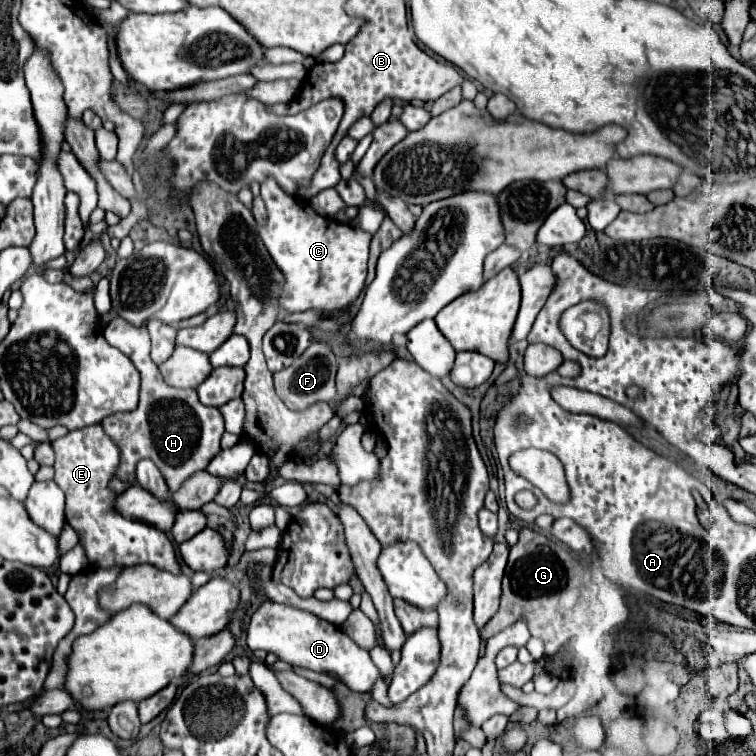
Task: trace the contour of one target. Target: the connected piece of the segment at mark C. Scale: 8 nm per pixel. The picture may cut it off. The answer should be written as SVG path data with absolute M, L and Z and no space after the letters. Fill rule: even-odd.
M266 178L260 190L268 210L268 220L260 228L260 238L284 276L282 294L278 296L280 310L336 310L356 300L366 284L368 246L372 236L360 228L322 218L306 200L300 202L300 198L286 194L274 178Z

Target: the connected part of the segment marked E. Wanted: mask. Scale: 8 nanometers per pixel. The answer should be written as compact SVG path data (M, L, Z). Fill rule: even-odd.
M102 424L68 432L52 442L56 452L54 482L66 494L66 522L76 530L86 558L94 566L114 564L152 564L156 568L180 574L176 550L166 532L138 520L124 518L116 510L118 494L110 488L110 480L120 464L120 446L104 432Z

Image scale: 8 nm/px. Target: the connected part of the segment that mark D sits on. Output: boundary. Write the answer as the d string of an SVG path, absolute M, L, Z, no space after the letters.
M266 600L250 620L248 626L248 646L250 650L266 650L278 656L278 660L292 666L308 668L314 672L336 674L354 692L370 692L374 682L382 678L382 672L372 662L370 654L360 648L340 626L334 626L306 610L298 610L290 604Z

